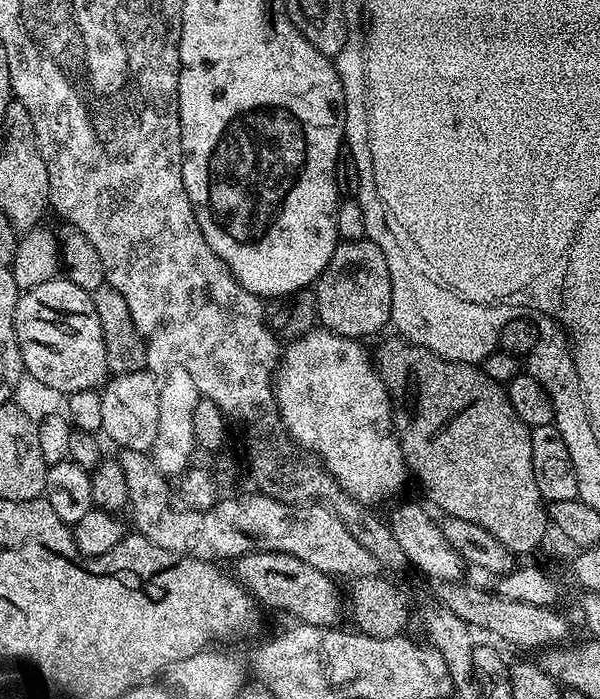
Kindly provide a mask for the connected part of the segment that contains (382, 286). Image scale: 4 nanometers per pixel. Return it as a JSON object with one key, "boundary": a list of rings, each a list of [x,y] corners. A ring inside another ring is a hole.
{"boundary":[[[348,240],[337,243],[326,270],[314,285],[316,314],[329,332],[360,340],[389,327],[392,318],[393,288],[385,254],[373,240]]]}

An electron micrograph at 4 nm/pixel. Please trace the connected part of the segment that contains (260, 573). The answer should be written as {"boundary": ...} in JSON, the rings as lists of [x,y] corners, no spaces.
{"boundary":[[[247,552],[245,556],[236,557],[234,561],[234,567],[236,567],[236,569],[234,569],[234,575],[236,579],[239,580],[240,583],[248,589],[249,593],[251,593],[251,595],[255,597],[255,599],[259,601],[261,605],[269,604],[269,606],[272,608],[286,608],[292,615],[296,616],[294,618],[299,621],[299,623],[313,624],[314,626],[322,626],[323,628],[331,628],[333,626],[339,625],[341,623],[340,619],[342,619],[343,616],[345,619],[346,596],[345,593],[344,596],[342,593],[340,593],[340,588],[338,585],[336,585],[339,583],[337,583],[333,577],[327,576],[322,570],[314,570],[314,566],[310,566],[306,562],[302,562],[302,558],[294,558],[285,552]]]}

